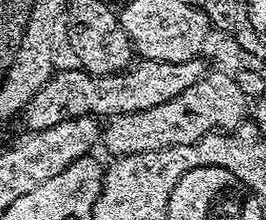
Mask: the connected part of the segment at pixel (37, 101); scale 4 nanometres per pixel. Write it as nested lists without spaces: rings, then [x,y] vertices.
[[[203,57],[182,60],[181,62],[149,62],[141,61],[118,74],[102,74],[93,76],[82,69],[57,69],[51,80],[30,100],[30,104],[22,111],[22,119],[29,131],[42,128],[54,128],[54,124],[62,124],[62,120],[71,118],[87,118],[95,116],[104,120],[117,114],[133,114],[150,108],[158,108],[158,104],[166,104],[166,100],[174,100],[174,96],[182,96],[186,88],[198,84],[202,76],[210,73],[210,66],[204,63]]]

